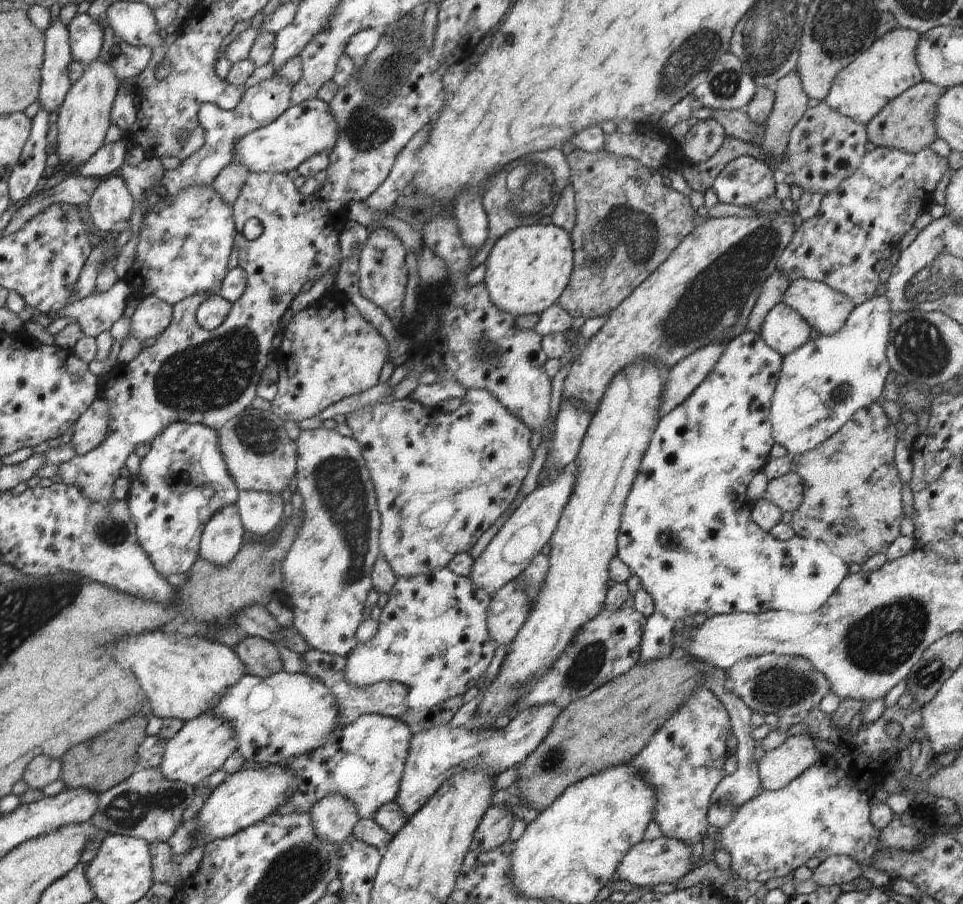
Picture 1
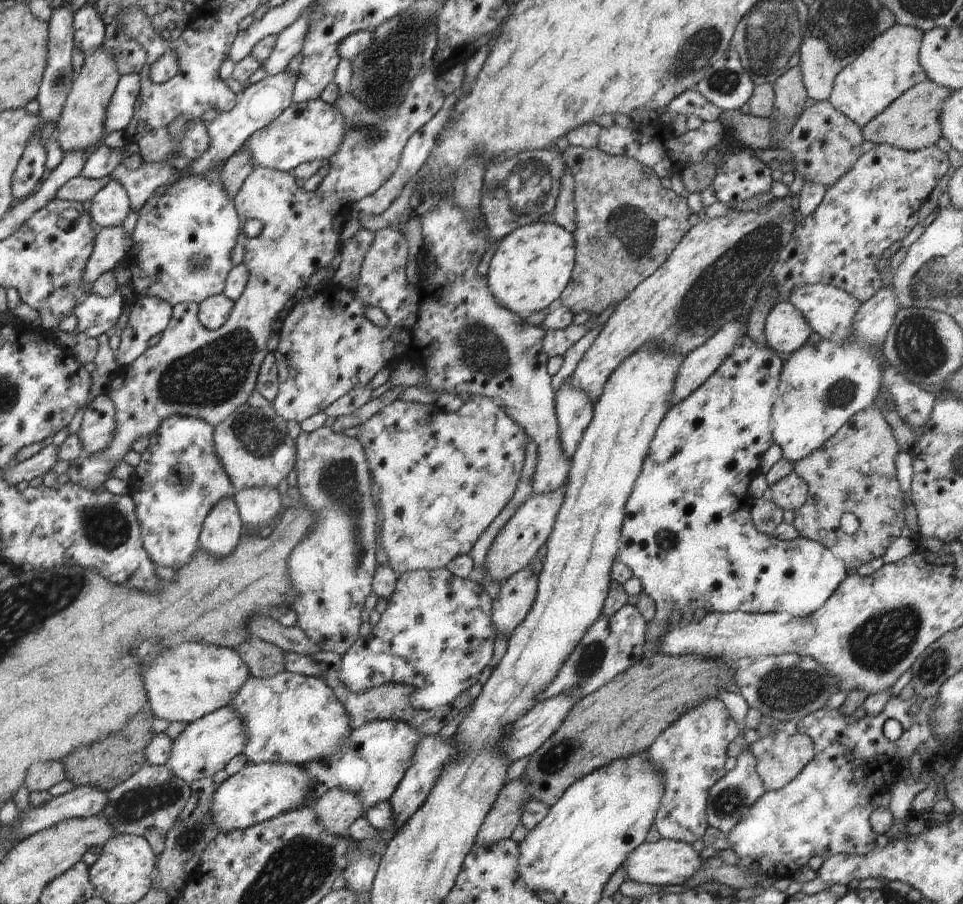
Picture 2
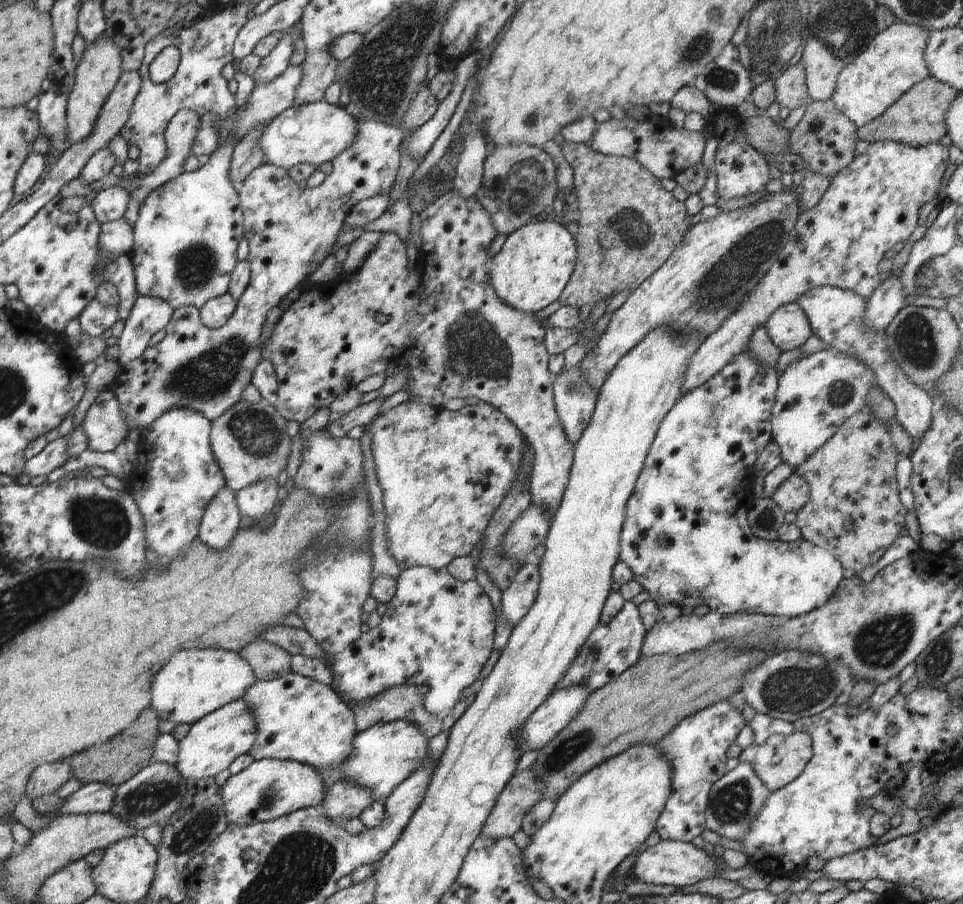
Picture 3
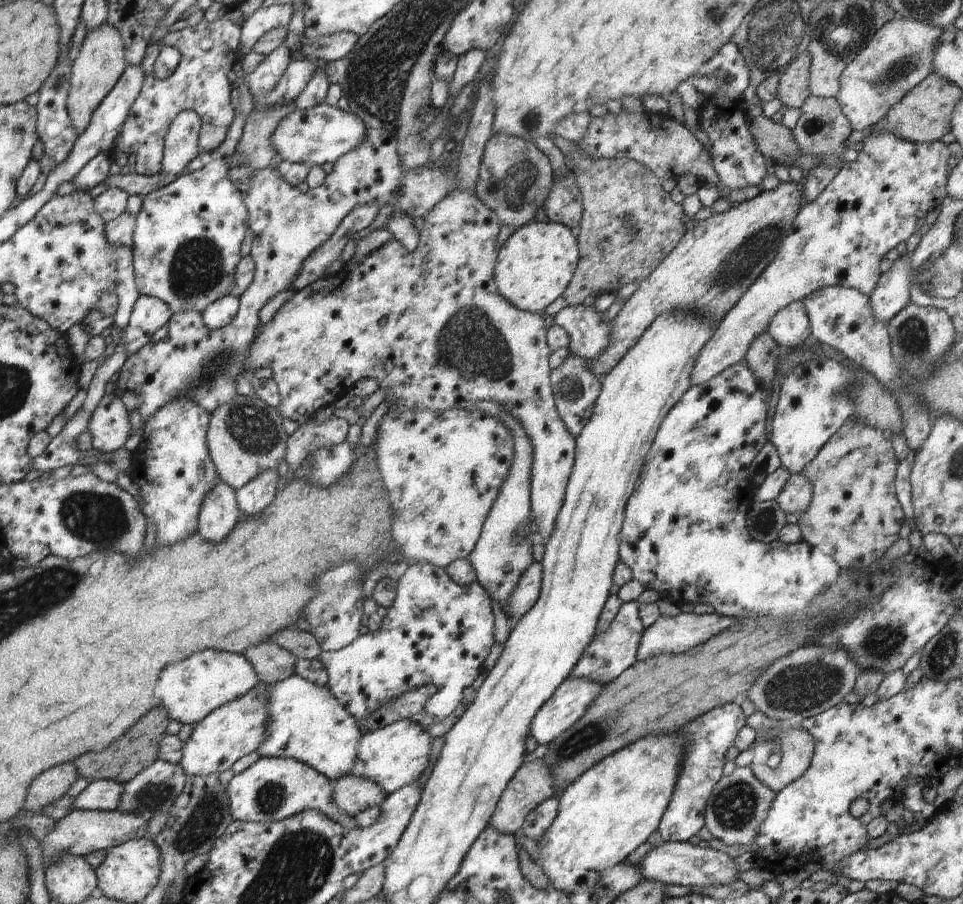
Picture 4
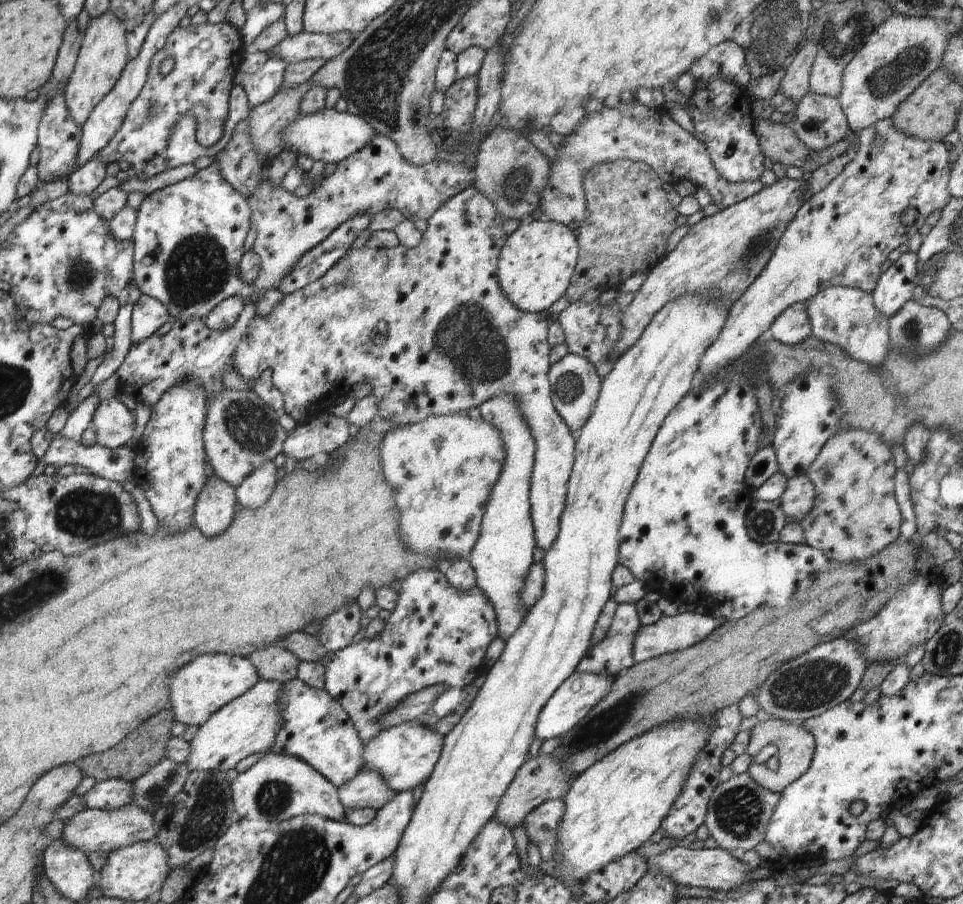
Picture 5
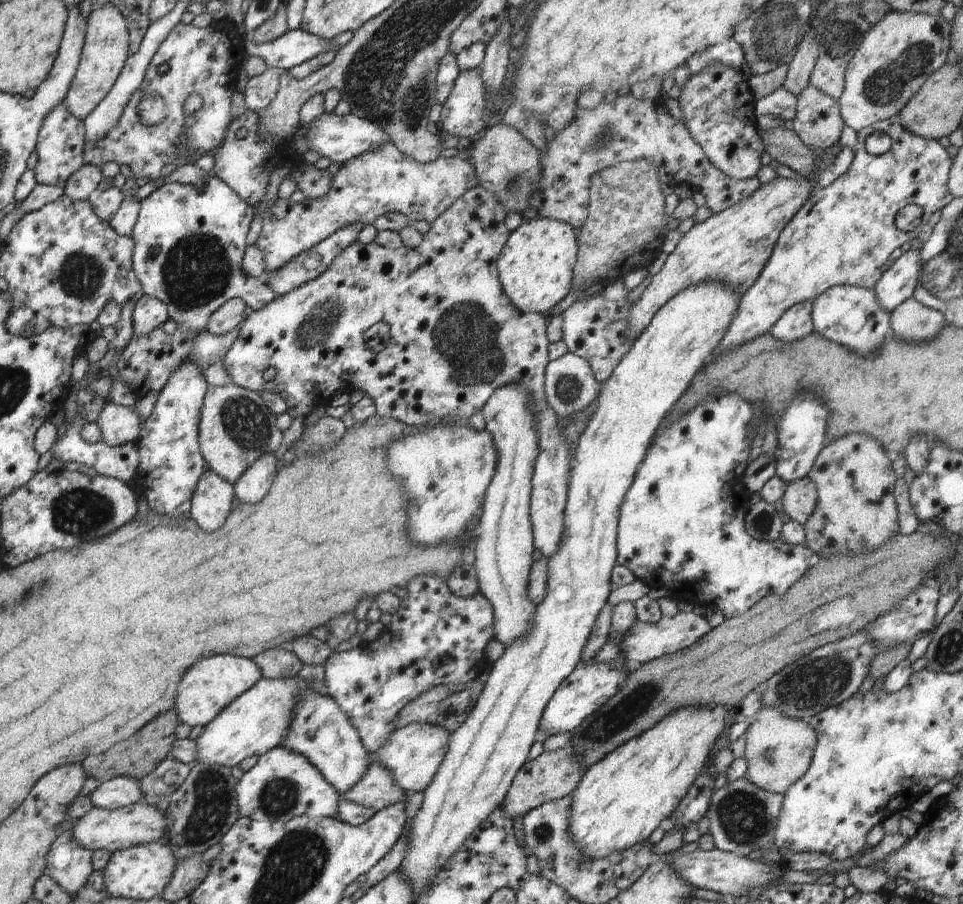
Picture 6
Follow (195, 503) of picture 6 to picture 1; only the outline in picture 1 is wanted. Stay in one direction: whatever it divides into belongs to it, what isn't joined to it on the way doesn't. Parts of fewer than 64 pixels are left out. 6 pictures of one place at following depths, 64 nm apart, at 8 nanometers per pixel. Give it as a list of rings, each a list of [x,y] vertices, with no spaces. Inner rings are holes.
[[[236,506],[220,508],[204,525],[199,556],[214,566],[226,566],[240,552],[246,534]]]

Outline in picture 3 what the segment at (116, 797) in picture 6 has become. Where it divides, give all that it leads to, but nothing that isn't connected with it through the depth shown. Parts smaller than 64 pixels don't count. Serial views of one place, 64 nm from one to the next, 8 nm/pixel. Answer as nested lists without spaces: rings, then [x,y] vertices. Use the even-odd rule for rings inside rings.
[[[102,782],[85,784],[78,792],[64,799],[58,808],[58,815],[109,813],[114,794],[116,786]]]

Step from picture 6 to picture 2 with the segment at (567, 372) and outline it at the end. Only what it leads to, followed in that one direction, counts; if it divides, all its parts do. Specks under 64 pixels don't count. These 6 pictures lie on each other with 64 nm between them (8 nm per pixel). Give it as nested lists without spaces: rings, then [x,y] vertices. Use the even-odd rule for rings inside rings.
[[[572,376],[564,380],[555,396],[555,414],[558,430],[560,430],[560,444],[566,458],[572,458],[582,434],[587,430],[593,417],[595,403],[588,398],[586,392],[572,388]]]

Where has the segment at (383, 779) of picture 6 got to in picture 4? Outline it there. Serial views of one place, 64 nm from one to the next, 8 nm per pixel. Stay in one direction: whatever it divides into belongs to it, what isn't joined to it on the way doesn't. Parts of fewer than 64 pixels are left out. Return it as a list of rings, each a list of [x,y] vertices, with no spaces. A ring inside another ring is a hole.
[[[348,775],[336,782],[332,781],[332,802],[350,817],[370,807],[380,806],[387,795],[368,778]]]

